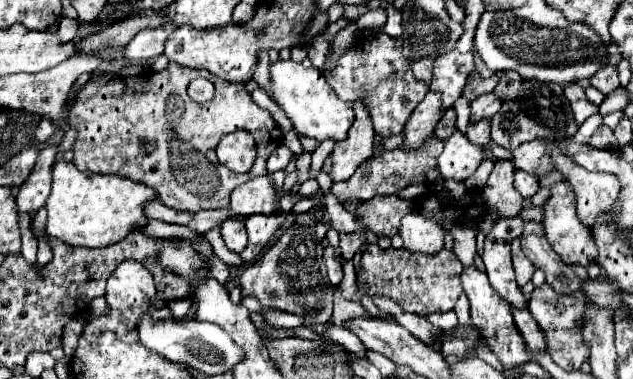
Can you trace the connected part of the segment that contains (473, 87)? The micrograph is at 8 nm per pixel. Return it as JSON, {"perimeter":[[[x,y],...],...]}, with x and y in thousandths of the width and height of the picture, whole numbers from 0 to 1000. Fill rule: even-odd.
{"perimeter":[[[747,193],[744,208],[738,214],[738,224],[731,230],[731,256],[750,261],[750,256],[757,256],[757,251],[763,251],[763,245],[776,245],[785,219],[788,219],[788,203],[785,203],[785,198],[779,198],[776,208],[763,208],[760,198]]]}

